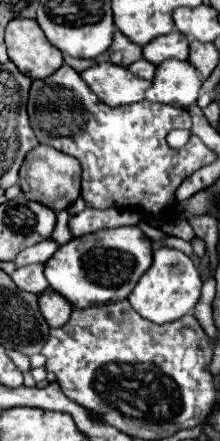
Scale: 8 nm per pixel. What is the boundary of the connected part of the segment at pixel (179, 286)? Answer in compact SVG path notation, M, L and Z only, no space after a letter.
M157 246L153 250L153 264L129 294L129 302L143 318L155 324L167 324L189 314L193 306L199 302L199 296L201 296L201 276L193 260L175 248Z

